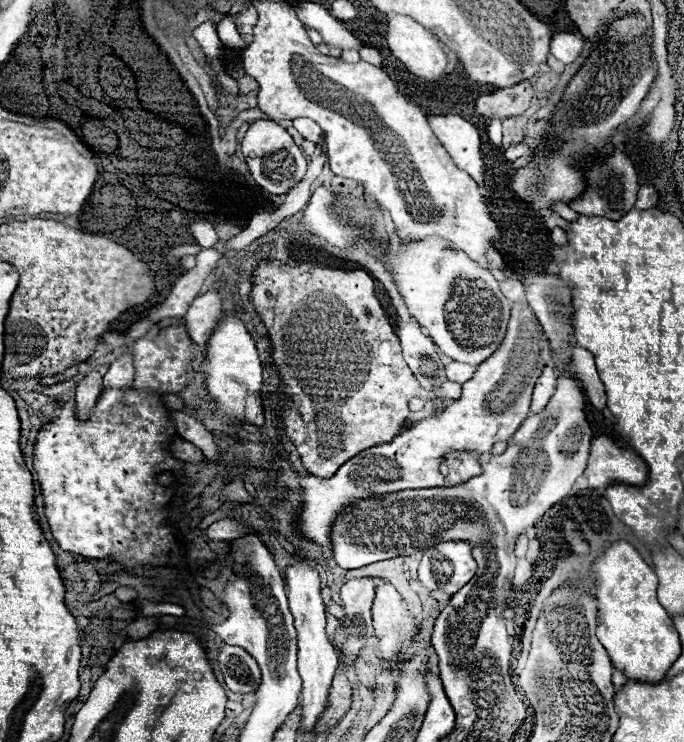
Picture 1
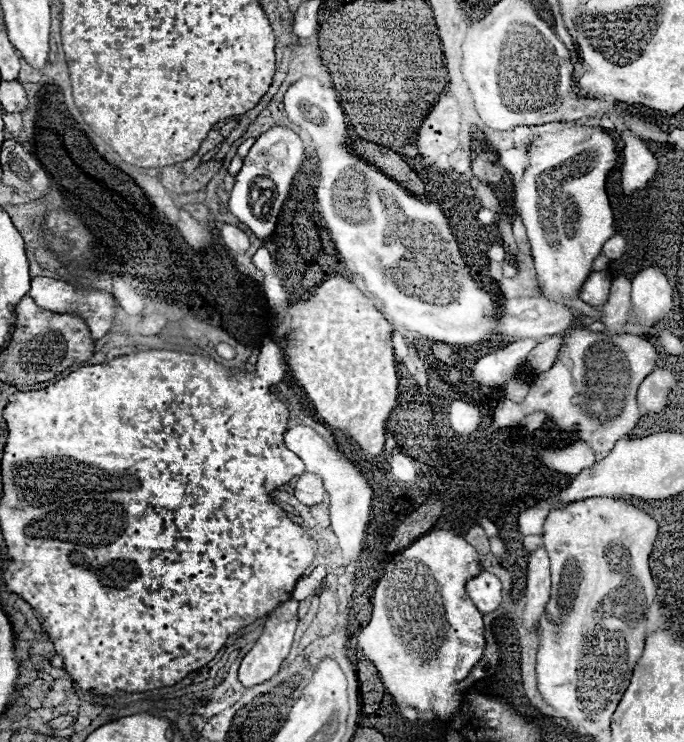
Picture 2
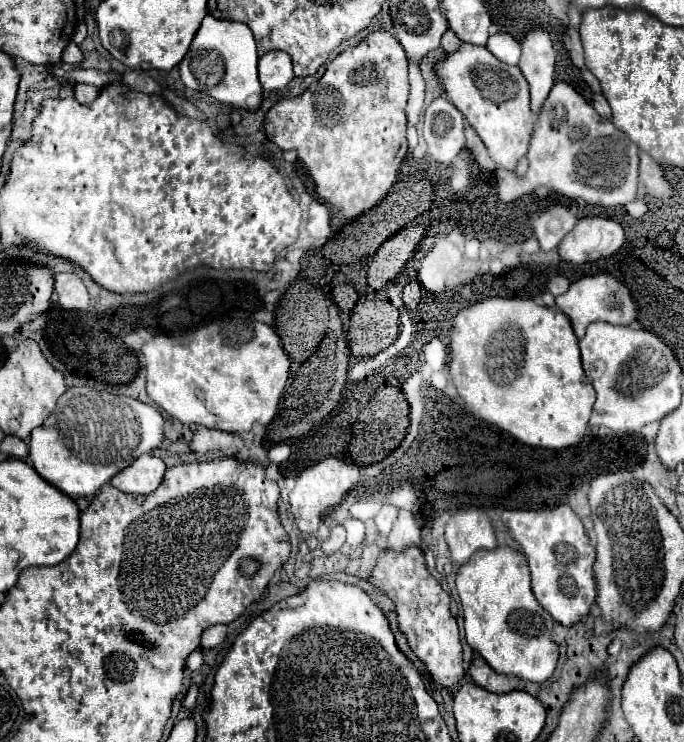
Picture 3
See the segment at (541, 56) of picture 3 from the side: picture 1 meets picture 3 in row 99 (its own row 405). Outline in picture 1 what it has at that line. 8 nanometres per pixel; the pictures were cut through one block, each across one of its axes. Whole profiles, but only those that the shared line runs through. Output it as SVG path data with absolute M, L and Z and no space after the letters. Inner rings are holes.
M546 366L542 370L542 376L538 378L536 386L534 386L534 394L532 394L532 414L538 414L546 408L548 400L552 398L554 390L556 390L556 378L558 378L558 372L552 368L552 366Z

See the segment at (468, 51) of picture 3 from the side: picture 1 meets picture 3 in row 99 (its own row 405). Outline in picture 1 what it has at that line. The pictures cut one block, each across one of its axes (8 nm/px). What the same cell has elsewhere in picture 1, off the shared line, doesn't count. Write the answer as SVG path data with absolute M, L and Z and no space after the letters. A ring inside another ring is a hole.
M514 304L504 342L476 368L474 376L462 384L462 396L448 404L446 410L436 416L422 418L398 434L392 442L378 444L356 454L328 480L320 480L316 476L306 476L300 480L304 490L302 508L298 514L300 532L320 546L332 546L332 526L340 512L344 512L350 504L400 490L444 486L444 476L438 472L438 466L444 462L446 454L486 454L492 450L492 444L500 440L508 442L530 412L530 394L536 376L546 366L548 348L550 342L534 312L528 306Z

